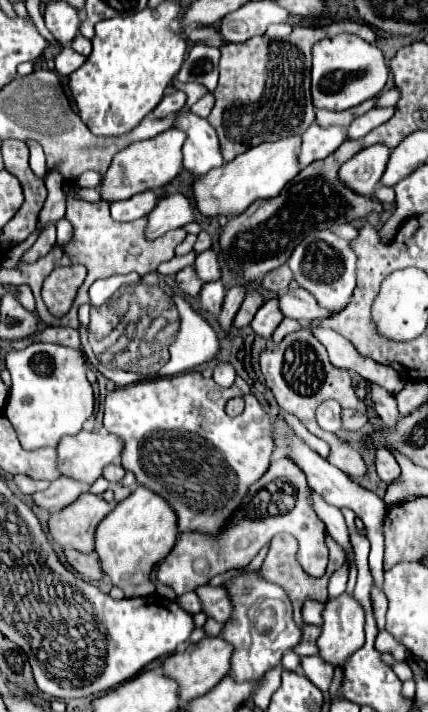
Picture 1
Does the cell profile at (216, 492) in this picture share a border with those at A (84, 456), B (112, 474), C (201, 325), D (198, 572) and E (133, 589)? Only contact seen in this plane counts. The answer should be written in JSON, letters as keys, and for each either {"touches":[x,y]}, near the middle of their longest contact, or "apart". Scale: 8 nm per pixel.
{"A":{"touches":[121,444]},"B":{"touches":[122,466]},"C":{"touches":[179,373]},"D":{"touches":[233,513]},"E":{"touches":[165,502]}}

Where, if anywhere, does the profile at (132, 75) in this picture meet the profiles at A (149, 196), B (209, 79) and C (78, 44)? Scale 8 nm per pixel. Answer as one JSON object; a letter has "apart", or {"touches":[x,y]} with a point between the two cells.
{"A":"apart","B":{"touches":[183,60]},"C":{"touches":[91,48]}}

